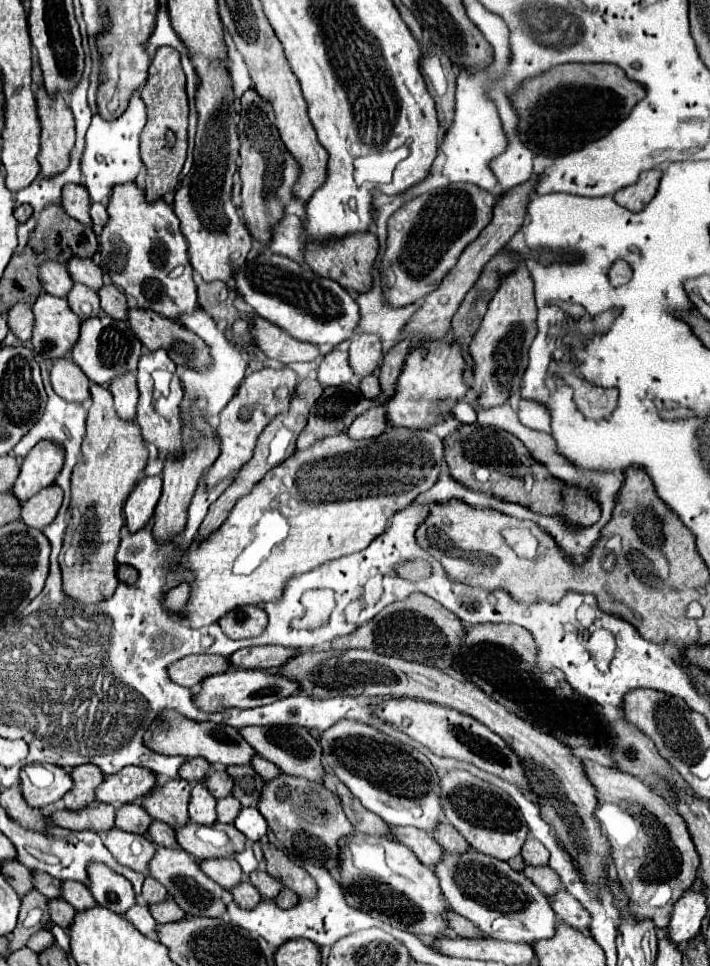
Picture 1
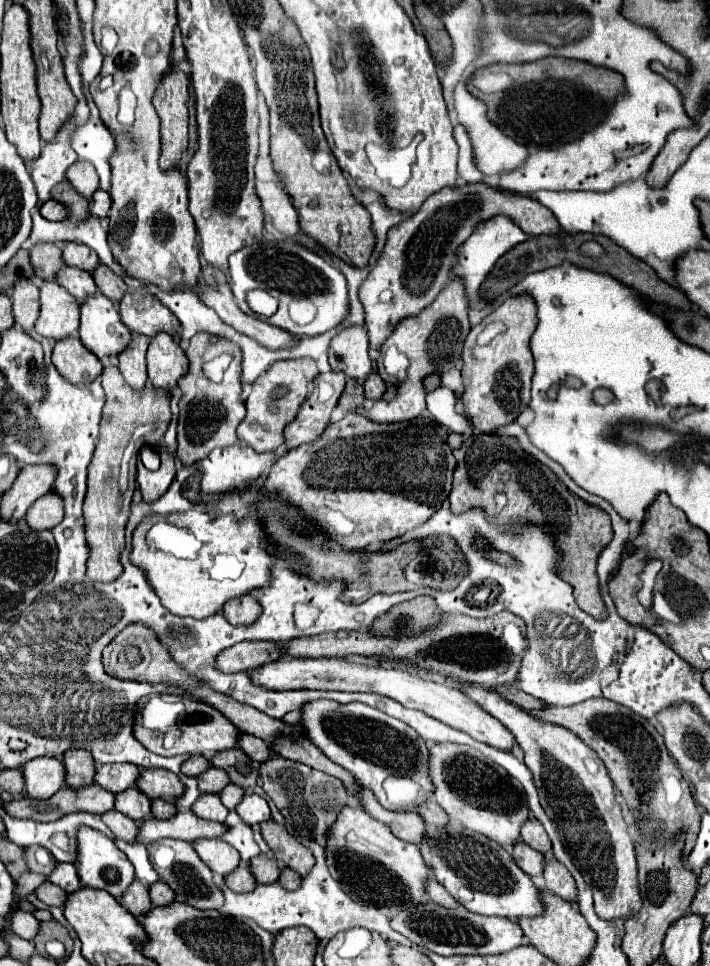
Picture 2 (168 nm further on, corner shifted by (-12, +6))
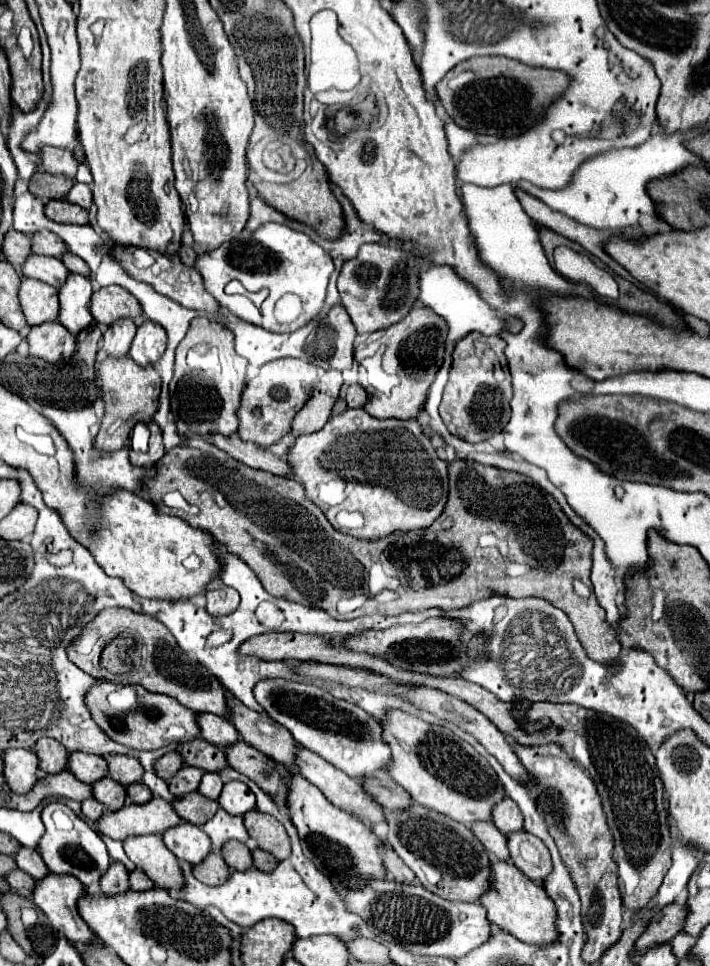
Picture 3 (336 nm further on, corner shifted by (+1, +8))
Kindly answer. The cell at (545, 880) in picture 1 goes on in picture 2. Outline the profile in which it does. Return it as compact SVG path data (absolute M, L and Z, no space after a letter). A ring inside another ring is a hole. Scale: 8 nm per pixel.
M517 842L513 846L513 858L519 864L519 868L523 868L523 872L527 872L531 878L541 878L543 876L543 860L545 860L545 856L539 854L537 850L529 848L523 842Z

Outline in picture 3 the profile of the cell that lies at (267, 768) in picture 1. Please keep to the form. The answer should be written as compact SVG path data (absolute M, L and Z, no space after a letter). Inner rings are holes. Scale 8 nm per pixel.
M198 714L198 728L202 730L202 738L216 744L218 748L226 748L238 740L238 732L230 720L214 714Z

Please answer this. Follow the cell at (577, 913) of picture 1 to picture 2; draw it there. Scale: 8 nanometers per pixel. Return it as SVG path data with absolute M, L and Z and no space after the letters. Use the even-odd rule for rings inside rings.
M547 858L543 878L545 878L547 892L551 892L567 902L577 902L577 884L561 862L557 862L555 858Z

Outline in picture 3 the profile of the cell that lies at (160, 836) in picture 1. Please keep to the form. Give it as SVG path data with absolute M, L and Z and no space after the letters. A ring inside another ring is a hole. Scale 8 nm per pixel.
M134 782L134 784L126 786L126 794L128 794L128 800L134 802L134 804L144 804L152 798L152 792L142 782Z

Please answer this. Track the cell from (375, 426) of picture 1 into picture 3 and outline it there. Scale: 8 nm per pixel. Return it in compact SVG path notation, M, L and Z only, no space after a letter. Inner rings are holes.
M414 308L400 322L392 324L390 328L372 332L362 344L356 346L354 356L358 360L358 352L372 352L380 344L384 344L386 350L382 356L382 364L386 370L398 370L398 378L400 378L400 384L392 390L390 396L368 394L368 402L366 402L364 410L370 416L374 416L374 418L398 418L398 420L410 420L410 418L418 416L418 412L422 410L422 406L428 398L428 390L434 382L434 376L444 360L446 332L448 332L446 322L440 316L436 316L428 308Z

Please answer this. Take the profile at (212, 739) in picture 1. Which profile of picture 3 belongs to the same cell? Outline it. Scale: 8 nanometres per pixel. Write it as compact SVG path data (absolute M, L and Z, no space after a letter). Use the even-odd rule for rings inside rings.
M96 682L88 692L86 692L86 708L90 710L94 722L114 740L120 742L128 748L136 748L136 750L156 750L166 746L164 734L168 730L168 726L176 724L182 726L186 730L186 740L192 740L196 736L200 736L198 724L196 724L196 714L192 710L188 710L186 706L182 706L178 700L164 696L164 694L152 694L142 686L136 686L136 696L138 696L138 708L132 712L114 712L108 704L108 684L104 682Z

